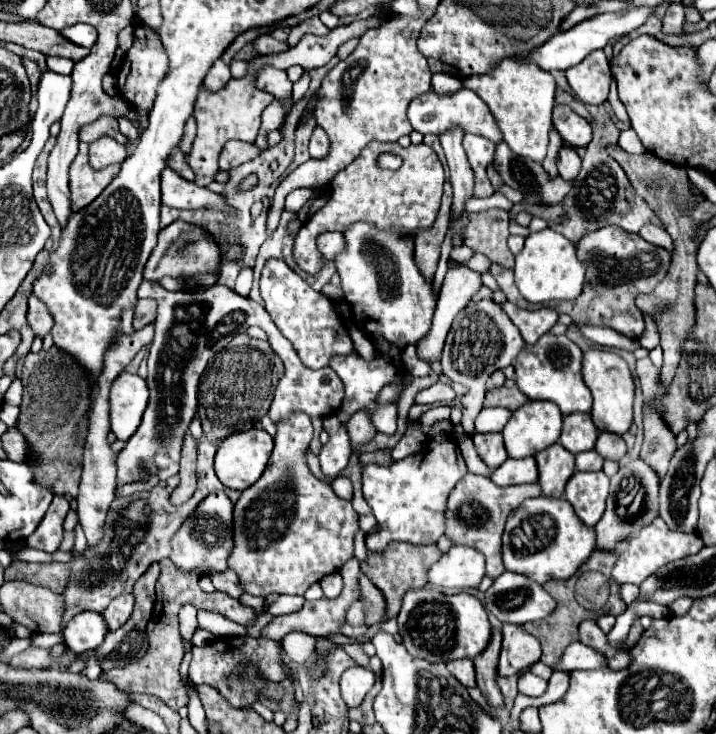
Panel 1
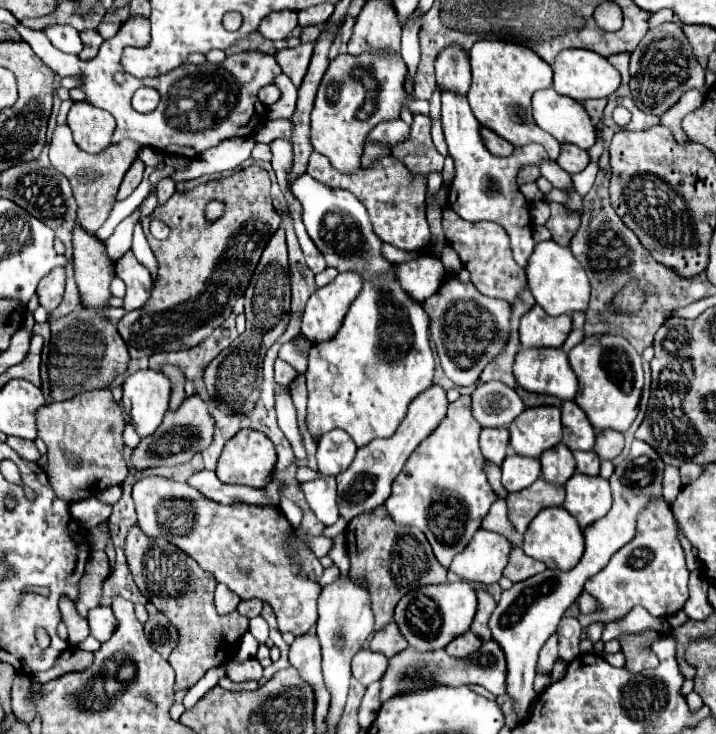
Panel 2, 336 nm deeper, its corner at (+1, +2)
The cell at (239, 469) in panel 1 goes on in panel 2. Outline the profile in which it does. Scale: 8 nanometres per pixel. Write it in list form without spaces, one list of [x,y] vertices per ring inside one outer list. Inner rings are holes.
[[[241,429],[233,439],[229,439],[223,447],[223,453],[217,461],[217,477],[223,483],[231,485],[247,485],[247,487],[265,487],[271,481],[271,473],[277,463],[277,451],[273,441],[255,429]]]

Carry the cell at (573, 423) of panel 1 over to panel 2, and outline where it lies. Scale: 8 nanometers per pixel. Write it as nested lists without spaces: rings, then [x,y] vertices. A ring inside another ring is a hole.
[[[573,401],[561,403],[561,417],[563,417],[563,443],[571,451],[591,451],[595,445],[595,429],[581,411],[579,405]]]

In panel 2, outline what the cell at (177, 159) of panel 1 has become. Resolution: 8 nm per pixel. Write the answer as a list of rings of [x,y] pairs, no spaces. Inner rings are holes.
[[[165,177],[165,179],[161,179],[159,181],[159,185],[157,185],[157,197],[159,197],[159,205],[161,203],[165,203],[173,193],[175,193],[175,181],[171,179],[171,177]]]

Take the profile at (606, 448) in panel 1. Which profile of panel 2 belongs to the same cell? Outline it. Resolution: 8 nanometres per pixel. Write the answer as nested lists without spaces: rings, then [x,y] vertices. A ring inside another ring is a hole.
[[[599,431],[597,433],[597,441],[595,441],[595,453],[601,459],[609,459],[613,461],[619,453],[623,451],[623,435],[619,431]]]

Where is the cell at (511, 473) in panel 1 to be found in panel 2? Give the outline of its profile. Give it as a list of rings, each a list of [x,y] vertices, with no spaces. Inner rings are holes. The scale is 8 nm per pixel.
[[[507,455],[501,469],[503,469],[503,487],[507,491],[521,491],[541,477],[539,459],[533,457]]]

